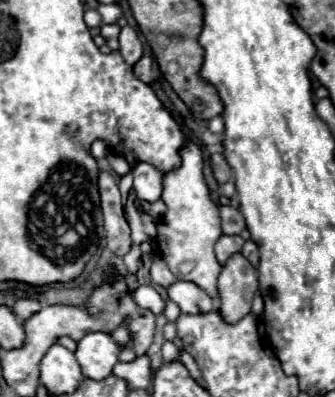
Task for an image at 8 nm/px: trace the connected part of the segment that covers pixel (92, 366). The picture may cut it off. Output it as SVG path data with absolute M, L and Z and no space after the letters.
M92 332L84 336L76 346L76 360L82 368L82 374L92 380L104 380L112 374L114 364L118 362L120 346L112 340L108 332Z

